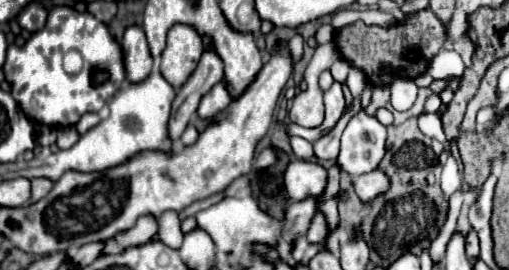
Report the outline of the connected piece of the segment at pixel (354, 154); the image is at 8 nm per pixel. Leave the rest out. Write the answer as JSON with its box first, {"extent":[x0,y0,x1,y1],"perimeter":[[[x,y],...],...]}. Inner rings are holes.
{"extent":[337,109,385,175],"perimeter":[[[363,109],[351,117],[341,137],[337,163],[349,175],[361,175],[377,169],[385,155],[385,125],[369,117]]]}

